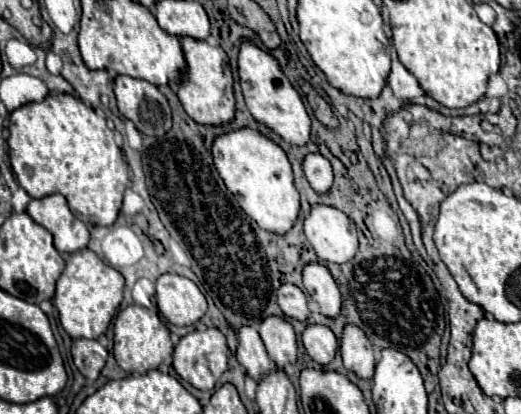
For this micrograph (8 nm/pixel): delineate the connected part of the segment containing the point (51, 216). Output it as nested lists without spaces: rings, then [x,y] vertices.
[[[62,195],[32,199],[26,213],[52,233],[54,247],[60,253],[74,253],[88,245],[90,233],[86,225],[74,217]]]

